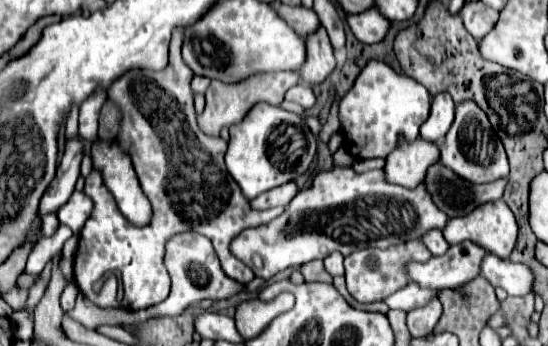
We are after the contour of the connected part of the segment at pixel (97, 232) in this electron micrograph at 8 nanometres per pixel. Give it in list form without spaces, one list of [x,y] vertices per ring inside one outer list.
[[[177,26],[169,44],[169,64],[163,70],[127,70],[107,90],[107,98],[121,108],[121,122],[115,142],[131,158],[133,168],[139,174],[141,188],[151,200],[151,224],[139,228],[123,218],[113,194],[103,184],[99,170],[93,168],[85,178],[85,194],[95,202],[95,208],[79,234],[75,280],[79,290],[91,298],[93,282],[101,280],[107,272],[119,272],[125,292],[123,308],[127,310],[149,308],[169,296],[171,280],[163,264],[165,242],[173,234],[185,230],[203,232],[203,236],[213,242],[225,274],[241,284],[247,284],[253,280],[253,272],[231,254],[231,240],[241,230],[267,224],[285,210],[283,206],[253,210],[225,168],[223,154],[227,150],[227,142],[221,136],[209,138],[199,128],[191,90],[193,72],[181,58],[181,42],[183,30]]]

